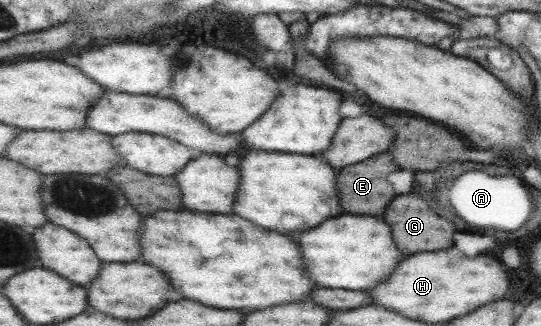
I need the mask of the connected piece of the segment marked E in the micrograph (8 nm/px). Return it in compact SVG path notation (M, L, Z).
M388 150L378 155L373 155L371 158L363 160L363 162L342 167L338 176L338 189L341 190L340 198L344 204L344 212L369 214L369 216L382 218L385 209L391 203L391 199L397 196L395 188L387 178L391 172L399 169L399 164L395 162L393 154Z

